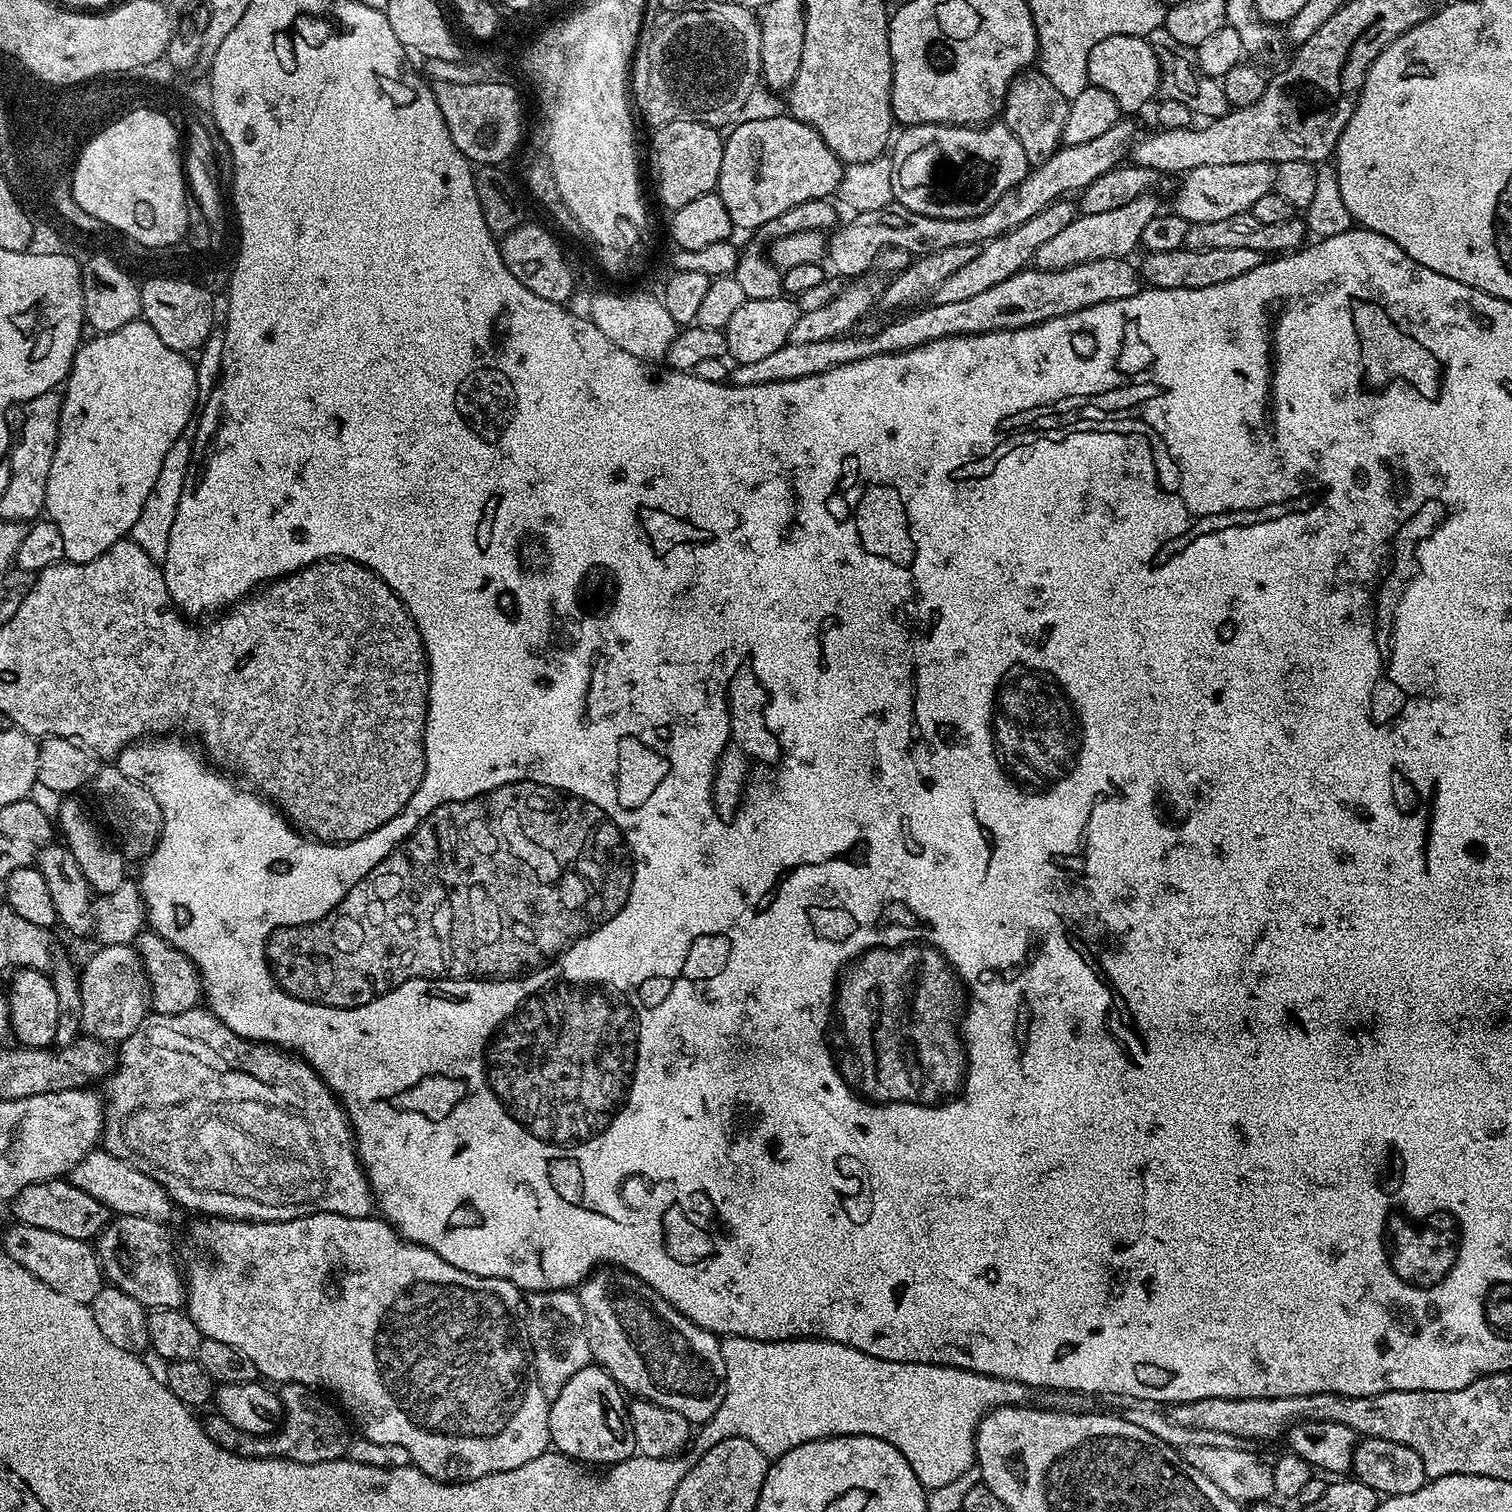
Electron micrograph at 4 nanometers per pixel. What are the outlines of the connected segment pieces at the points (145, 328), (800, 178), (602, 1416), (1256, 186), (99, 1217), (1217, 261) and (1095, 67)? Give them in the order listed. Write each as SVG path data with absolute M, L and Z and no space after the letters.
M143 318L132 320L129 324L122 324L113 332L101 332L93 335L93 340L85 339L76 350L76 357L72 359L72 367L68 370L66 387L62 392L60 406L60 418L56 434L56 452L52 455L50 474L46 478L46 498L44 499L44 512L47 519L58 526L58 534L62 534L62 546L64 547L64 560L73 564L85 564L94 558L98 558L110 546L125 539L131 533L134 522L144 509L146 498L150 490L156 485L156 479L162 468L162 462L170 450L170 446L176 440L181 439L184 427L192 416L192 407L196 404L198 389L196 386L196 370L193 361L183 352L170 350L158 334L146 323Z
M786 114L743 120L724 140L716 188L728 217L737 229L760 230L778 214L790 210L790 206L817 199L821 195L820 180L812 176L812 168L808 165L813 137L804 136L805 125Z
M591 1364L571 1376L549 1405L551 1445L573 1461L611 1466L635 1455L636 1439L624 1392L601 1365Z
M1235 164L1234 166L1198 166L1187 173L1180 184L1180 193L1176 196L1175 215L1188 221L1189 225L1202 222L1218 222L1218 218L1230 218L1239 212L1248 212L1258 198L1262 198L1274 188L1274 168L1271 164Z
M67 1179L40 1180L26 1186L10 1202L17 1221L30 1226L42 1226L42 1230L54 1230L54 1234L66 1234L66 1238L91 1241L103 1232L110 1219L109 1209L102 1202L90 1198L86 1190L78 1190Z
M1175 248L1161 252L1143 253L1144 261L1139 261L1138 268L1143 279L1153 288L1201 288L1202 286L1218 286L1218 282L1230 282L1234 278L1242 278L1242 274L1250 274L1254 266L1263 264L1265 253L1258 250L1227 248L1222 250L1206 250L1205 248Z
M1111 36L1090 50L1088 83L1093 88L1106 90L1120 106L1121 113L1140 112L1157 99L1162 65L1155 48L1142 36Z

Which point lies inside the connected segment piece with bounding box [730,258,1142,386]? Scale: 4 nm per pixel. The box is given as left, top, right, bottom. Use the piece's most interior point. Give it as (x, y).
(1035, 294)

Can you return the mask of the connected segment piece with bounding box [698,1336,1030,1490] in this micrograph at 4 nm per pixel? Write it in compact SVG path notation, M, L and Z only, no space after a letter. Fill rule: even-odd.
M725 1336L720 1340L720 1349L722 1350L722 1358L726 1366L726 1394L722 1398L722 1406L718 1406L718 1410L708 1420L703 1421L698 1428L698 1436L700 1432L701 1449L709 1448L731 1436L741 1436L750 1442L754 1442L754 1446L758 1446L758 1450L762 1450L762 1454L769 1458L775 1458L786 1454L790 1450L794 1450L794 1446L802 1446L811 1440L824 1440L828 1436L873 1436L874 1438L882 1438L882 1442L890 1442L890 1446L894 1446L894 1450L898 1450L898 1454L902 1454L902 1458L906 1458L906 1462L910 1462L910 1470L914 1470L914 1474L918 1478L918 1482L925 1490L931 1490L938 1486L947 1486L949 1482L954 1482L958 1478L962 1478L962 1474L966 1474L966 1470L970 1470L977 1463L976 1459L976 1429L980 1426L980 1421L985 1415L989 1406L1008 1406L1013 1402L1020 1402L1024 1395L1030 1392L1027 1384L1019 1384L1013 1380L1003 1380L997 1376L983 1376L981 1372L967 1372L965 1368L948 1368L944 1364L915 1364L914 1362L890 1362L882 1358L874 1358L870 1354L866 1354L862 1350L854 1350L849 1344L839 1344L833 1340L821 1340L819 1338L793 1338L790 1340L751 1340L750 1338L742 1338L741 1336Z

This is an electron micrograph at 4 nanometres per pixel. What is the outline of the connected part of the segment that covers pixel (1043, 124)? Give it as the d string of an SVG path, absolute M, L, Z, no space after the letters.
M1025 71L1013 79L1017 80L1009 86L1008 93L1004 96L1002 120L1014 134L1014 138L1018 138L1029 161L1043 162L1057 151L1061 143L1068 117L1069 101L1065 100L1062 94L1058 94L1054 82L1050 82L1039 71L1032 71Z

